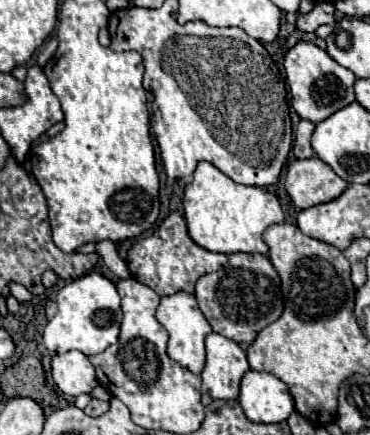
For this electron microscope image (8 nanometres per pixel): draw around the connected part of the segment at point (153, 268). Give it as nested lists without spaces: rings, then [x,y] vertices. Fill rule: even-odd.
[[[173,212],[169,214],[163,224],[149,234],[147,238],[137,240],[131,250],[127,252],[127,266],[133,274],[133,278],[151,290],[155,290],[159,296],[171,296],[177,292],[189,292],[193,294],[193,284],[209,272],[215,272],[217,268],[225,266],[227,256],[215,254],[209,250],[199,248],[187,234],[187,224],[181,214]]]

